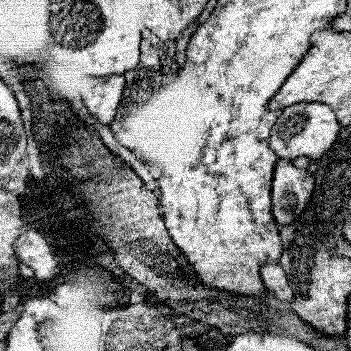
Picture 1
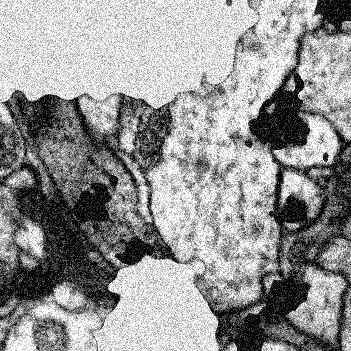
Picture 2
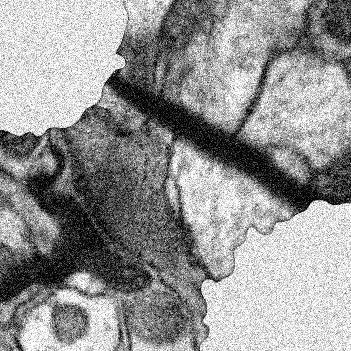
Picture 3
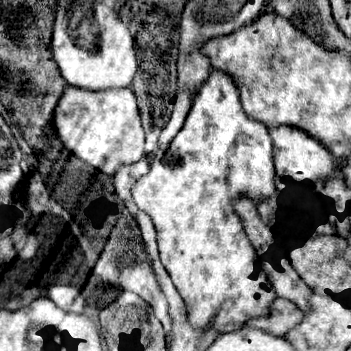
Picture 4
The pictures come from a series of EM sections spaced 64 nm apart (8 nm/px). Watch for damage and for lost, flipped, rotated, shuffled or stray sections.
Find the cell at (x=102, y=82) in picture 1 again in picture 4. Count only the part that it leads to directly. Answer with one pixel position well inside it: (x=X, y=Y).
(x=101, y=130)

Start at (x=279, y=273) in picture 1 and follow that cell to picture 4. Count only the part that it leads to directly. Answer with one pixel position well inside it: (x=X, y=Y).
(x=285, y=316)

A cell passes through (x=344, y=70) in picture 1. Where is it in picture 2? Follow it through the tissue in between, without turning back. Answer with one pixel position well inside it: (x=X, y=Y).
(x=341, y=77)

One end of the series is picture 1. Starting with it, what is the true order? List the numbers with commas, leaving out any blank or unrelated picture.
1, 2, 3, 4

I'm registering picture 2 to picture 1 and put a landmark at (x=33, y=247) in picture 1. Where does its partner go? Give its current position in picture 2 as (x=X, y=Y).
(x=37, y=240)

